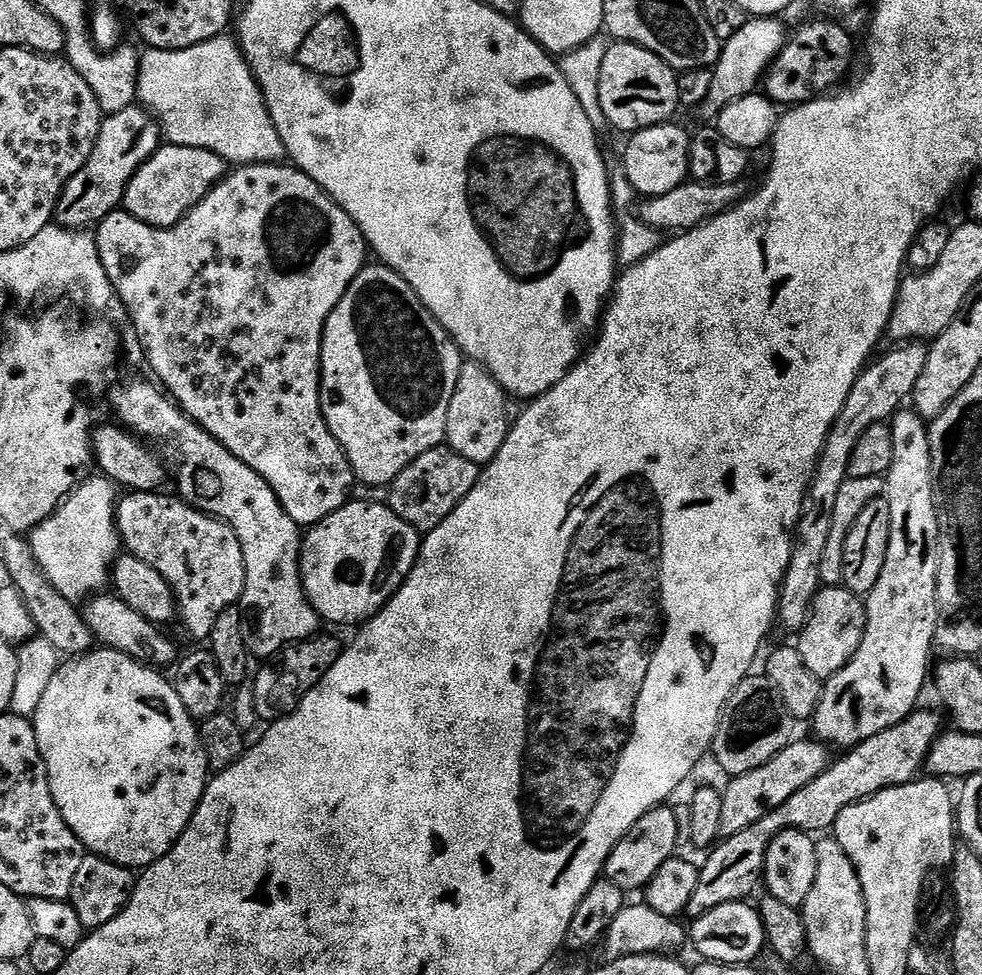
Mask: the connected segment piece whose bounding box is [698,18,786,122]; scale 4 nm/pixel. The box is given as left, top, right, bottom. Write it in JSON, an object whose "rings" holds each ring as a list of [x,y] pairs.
{"rings":[[[752,18],[742,26],[742,30],[723,41],[718,62],[711,69],[710,92],[698,106],[698,113],[700,112],[704,122],[715,121],[722,109],[730,106],[730,102],[743,96],[751,96],[757,91],[758,83],[784,45],[786,28],[784,32],[780,22],[776,18]]]}

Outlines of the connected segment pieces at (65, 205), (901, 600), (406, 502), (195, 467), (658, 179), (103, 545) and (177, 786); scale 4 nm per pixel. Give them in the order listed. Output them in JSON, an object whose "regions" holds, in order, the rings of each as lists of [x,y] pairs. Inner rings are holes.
{"regions":[[[[133,106],[107,113],[101,119],[100,133],[86,166],[82,166],[82,170],[70,178],[58,198],[55,223],[61,228],[88,230],[105,220],[111,212],[121,207],[130,178],[156,153],[161,144],[160,125],[143,107]]],[[[908,406],[901,408],[890,423],[894,438],[894,462],[890,462],[886,477],[886,499],[890,506],[890,546],[886,546],[886,566],[882,566],[878,583],[864,600],[866,626],[862,642],[848,665],[823,681],[824,689],[810,721],[810,727],[816,731],[813,732],[815,739],[839,750],[866,742],[866,738],[882,734],[882,730],[902,722],[910,713],[917,711],[919,704],[916,703],[920,700],[924,679],[930,676],[928,659],[934,653],[936,619],[940,613],[936,605],[938,514],[932,489],[928,424]]],[[[447,446],[431,448],[410,462],[402,474],[393,478],[386,503],[394,510],[394,514],[398,514],[398,518],[402,518],[402,522],[414,526],[421,534],[427,534],[434,531],[443,520],[450,518],[458,502],[462,502],[462,498],[474,490],[481,471],[481,465],[462,458]]],[[[136,380],[125,388],[117,387],[115,419],[127,431],[147,438],[153,445],[176,444],[172,448],[172,460],[176,463],[179,499],[207,516],[224,521],[234,530],[242,546],[246,566],[246,582],[239,607],[244,618],[244,641],[249,653],[253,657],[271,658],[286,645],[317,635],[322,621],[312,609],[304,592],[304,583],[300,580],[301,525],[294,523],[290,514],[286,514],[274,490],[270,490],[258,473],[234,458],[222,442],[214,439],[201,424],[195,424],[175,400],[165,395],[155,383],[152,384]]],[[[676,122],[650,126],[627,137],[626,154],[622,159],[622,172],[640,198],[670,194],[674,186],[685,183],[688,175],[689,129],[679,128]]],[[[103,474],[89,475],[88,479],[81,480],[67,496],[60,502],[59,508],[50,518],[46,518],[30,533],[32,553],[40,572],[62,594],[65,600],[84,602],[97,595],[103,584],[107,585],[110,573],[117,557],[122,552],[120,532],[116,529],[116,506],[118,503],[118,485],[109,476]]],[[[103,646],[86,652],[83,656],[65,659],[57,668],[54,678],[50,678],[50,686],[46,686],[46,694],[42,694],[36,707],[36,714],[31,717],[31,721],[36,749],[40,751],[40,759],[48,771],[50,794],[66,826],[74,830],[74,834],[84,843],[85,849],[91,855],[101,856],[110,862],[121,864],[124,868],[143,870],[164,857],[180,841],[180,836],[188,829],[188,824],[192,821],[192,816],[204,796],[204,789],[208,787],[210,769],[206,762],[206,754],[200,745],[197,721],[192,719],[186,706],[182,706],[182,698],[174,694],[171,679],[163,671],[150,668],[147,664],[139,664],[134,658]]]]}

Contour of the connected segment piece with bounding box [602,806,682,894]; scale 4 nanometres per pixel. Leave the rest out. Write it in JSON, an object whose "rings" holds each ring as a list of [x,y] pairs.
{"rings":[[[675,807],[651,808],[646,815],[638,818],[638,822],[634,822],[634,826],[620,839],[618,846],[614,846],[604,867],[603,879],[614,882],[614,886],[623,888],[628,894],[632,894],[635,888],[643,890],[647,888],[650,878],[654,878],[654,874],[662,870],[662,865],[677,855],[676,843],[681,843],[681,840]]]}

